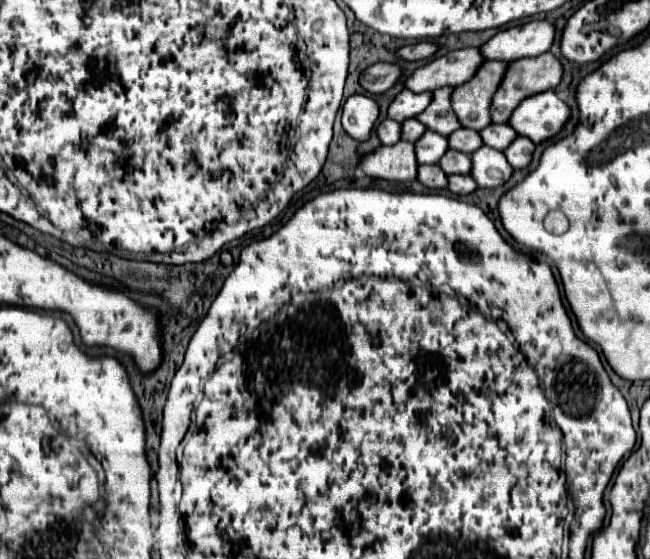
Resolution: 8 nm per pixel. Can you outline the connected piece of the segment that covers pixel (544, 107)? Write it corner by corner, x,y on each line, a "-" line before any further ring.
545,91
521,101
521,105
513,111
509,125
533,143
543,143
559,135
569,117
569,105
561,101
555,91

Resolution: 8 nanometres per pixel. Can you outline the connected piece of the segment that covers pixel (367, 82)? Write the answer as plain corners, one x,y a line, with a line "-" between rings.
375,63
361,75
361,87
369,93
385,93
401,79
401,67
393,63

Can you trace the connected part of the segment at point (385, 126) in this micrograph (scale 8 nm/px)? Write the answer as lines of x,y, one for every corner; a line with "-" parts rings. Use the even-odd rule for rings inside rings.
385,119
377,127
377,135
383,145
395,145
401,139
401,123
397,123
393,119

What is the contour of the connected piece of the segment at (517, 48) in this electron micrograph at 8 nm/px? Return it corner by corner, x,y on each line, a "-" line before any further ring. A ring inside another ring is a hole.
529,21
511,29
499,31
481,51
485,59
517,61
521,57
537,57
547,53
555,41
555,25
549,21

